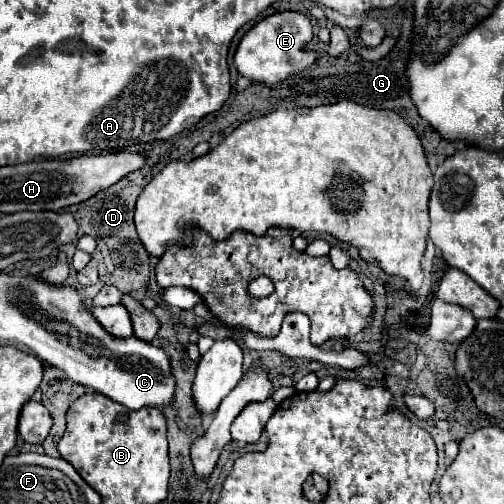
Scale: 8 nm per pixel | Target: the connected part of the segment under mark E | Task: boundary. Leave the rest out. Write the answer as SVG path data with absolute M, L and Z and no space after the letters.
M298 11L274 13L258 21L242 37L242 43L238 45L234 55L234 63L244 77L252 81L262 81L266 85L276 85L282 83L288 75L300 73L302 69L314 65L316 51L308 49L310 41L312 41L312 23L306 15Z

